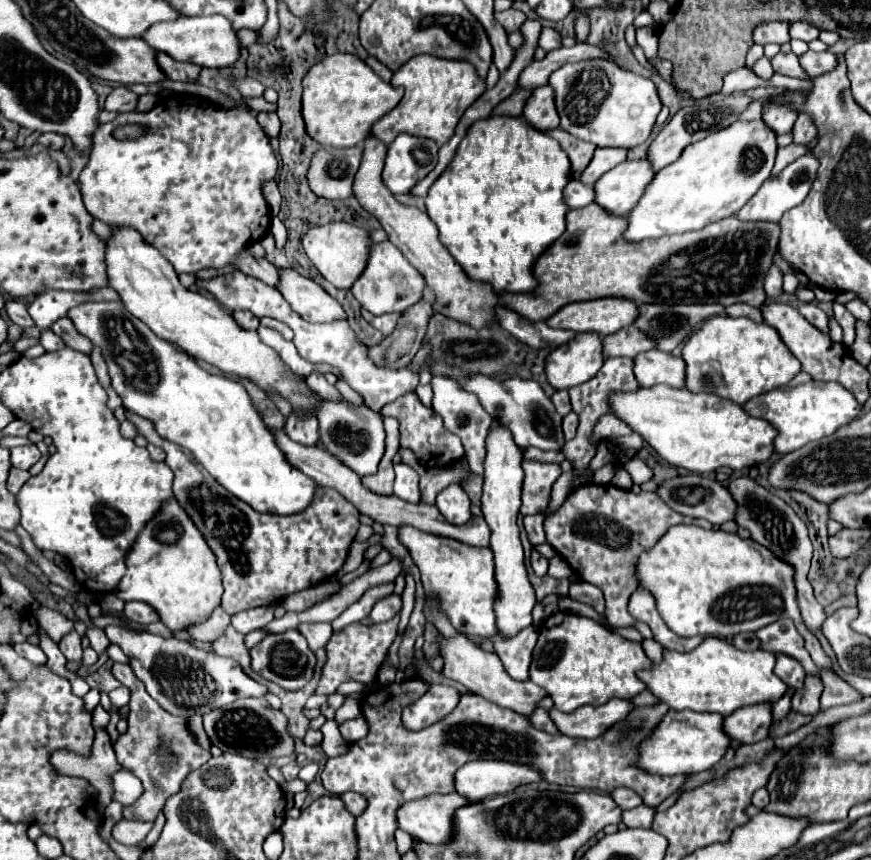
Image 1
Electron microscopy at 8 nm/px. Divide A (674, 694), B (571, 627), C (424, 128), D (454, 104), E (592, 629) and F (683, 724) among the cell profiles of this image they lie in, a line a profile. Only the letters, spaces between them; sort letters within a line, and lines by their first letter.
A
B E
C D
F

